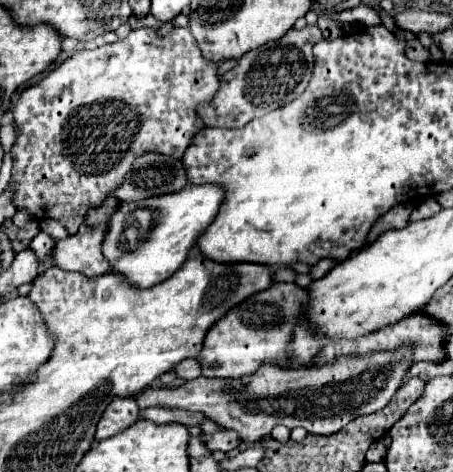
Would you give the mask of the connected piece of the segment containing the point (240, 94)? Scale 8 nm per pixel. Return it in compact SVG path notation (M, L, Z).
M307 25L305 29L289 29L281 39L269 41L267 45L249 51L239 59L239 63L221 77L221 87L215 99L207 105L201 105L199 115L207 127L225 127L237 129L247 125L253 117L261 117L285 103L297 99L311 75L313 75L313 45L323 39L323 33L317 25Z

